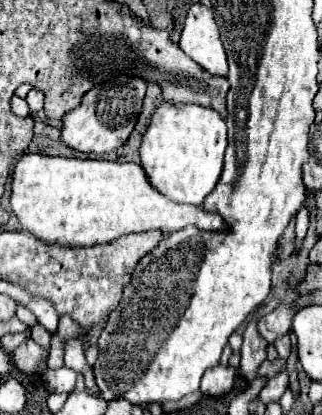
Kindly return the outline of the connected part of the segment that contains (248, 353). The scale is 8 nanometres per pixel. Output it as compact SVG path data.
M254 321L244 331L244 343L242 343L242 359L240 369L246 375L246 379L256 377L256 369L266 359L266 345L262 345L262 339L258 339L258 333L254 331Z

